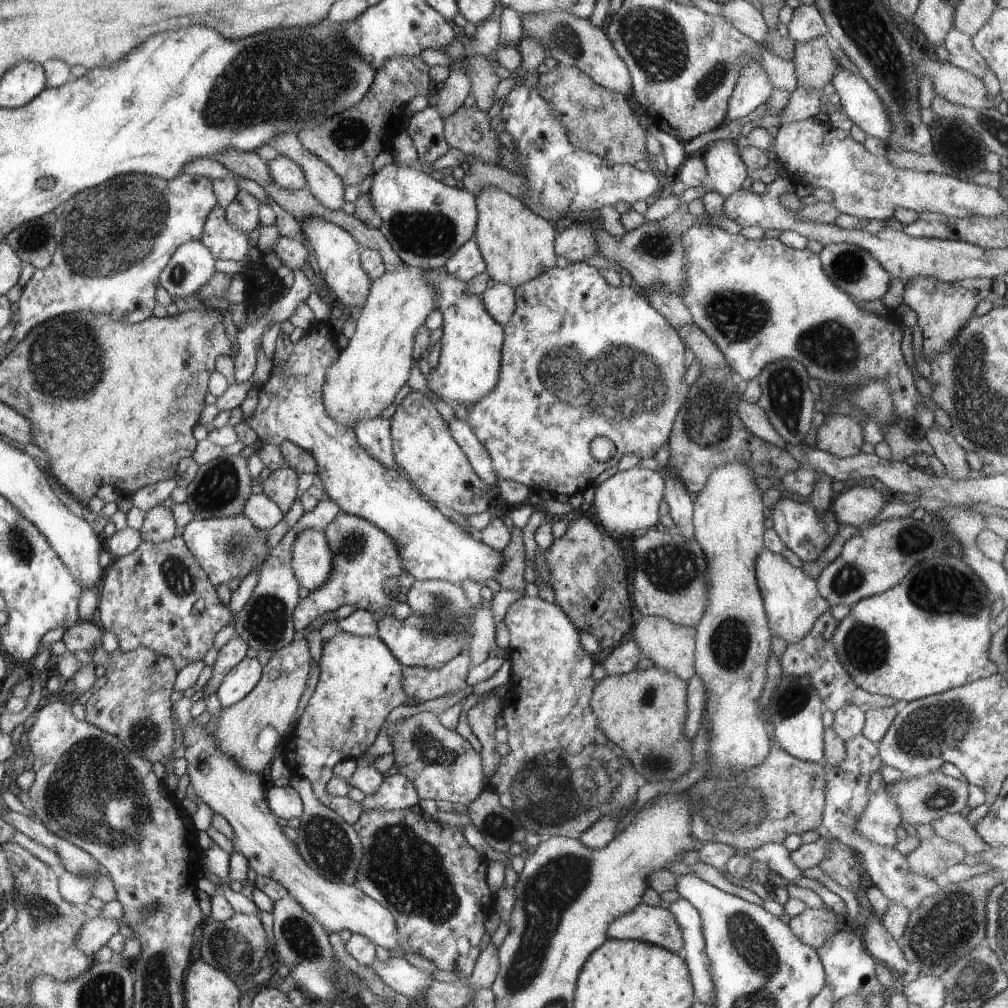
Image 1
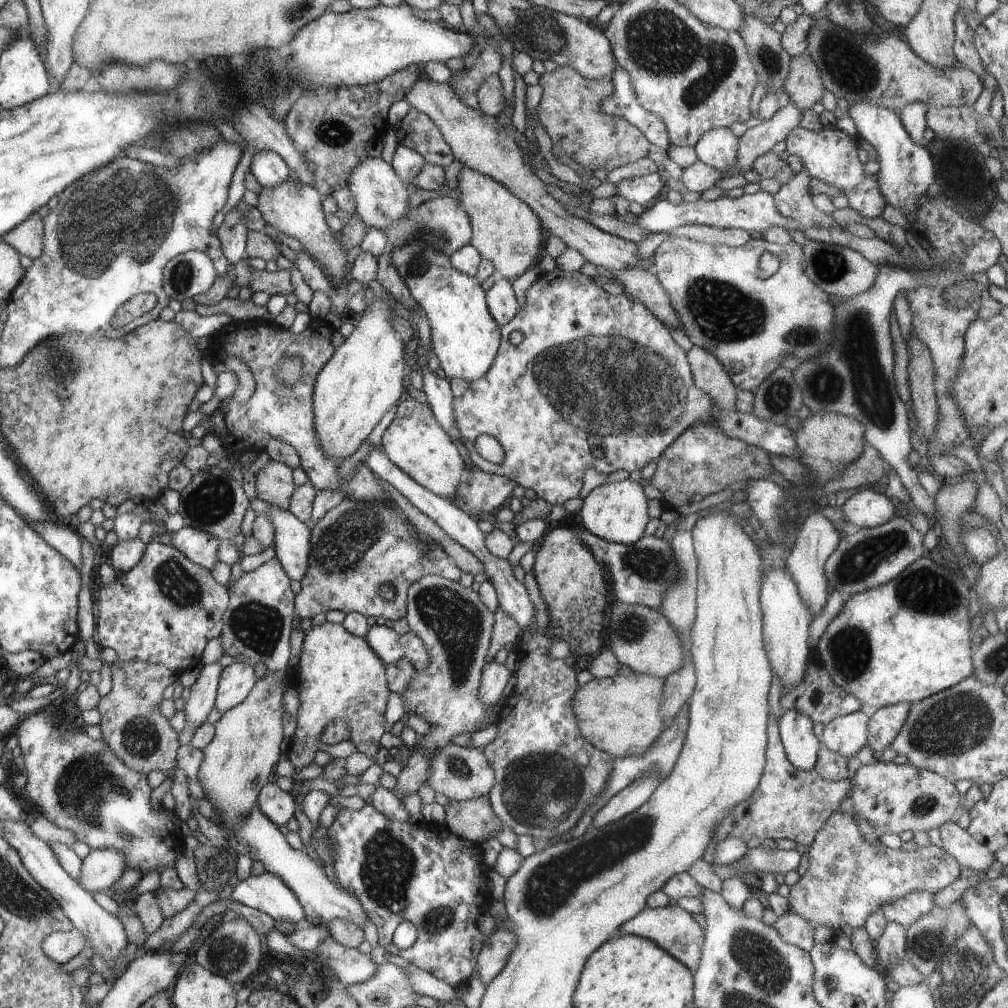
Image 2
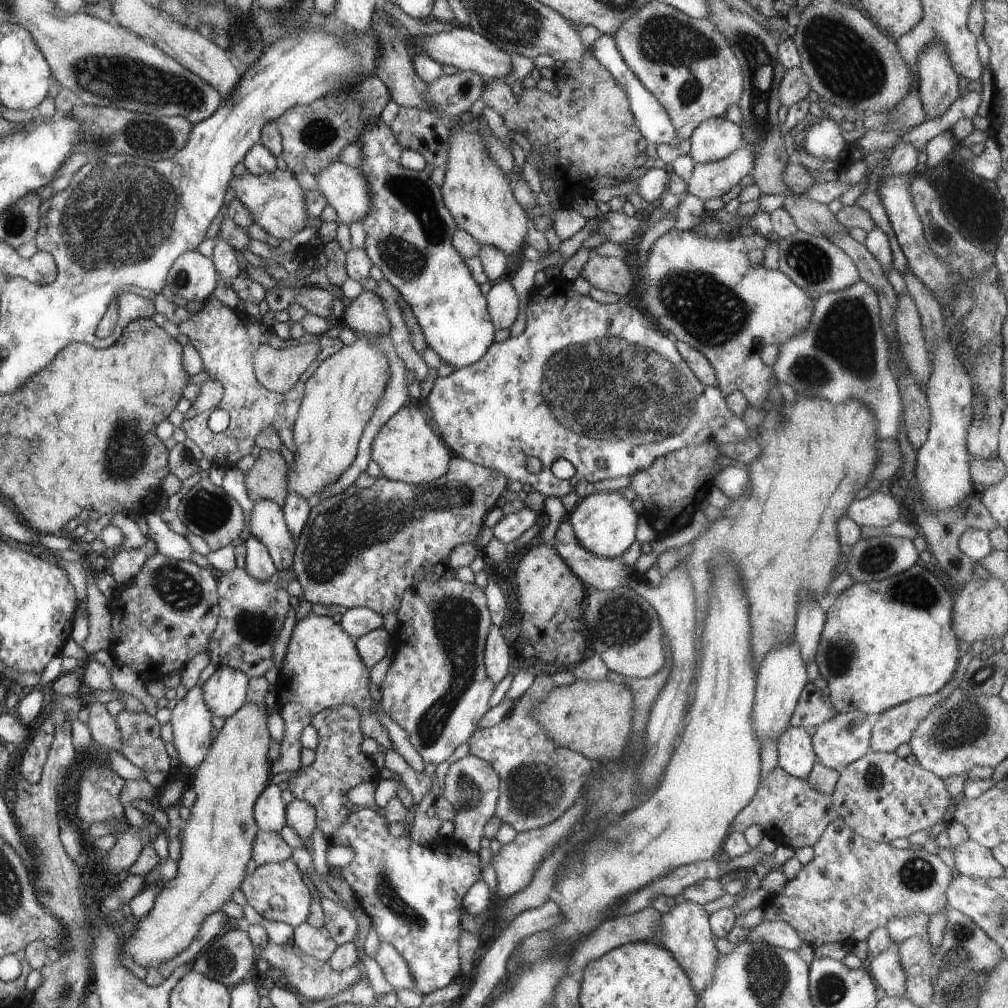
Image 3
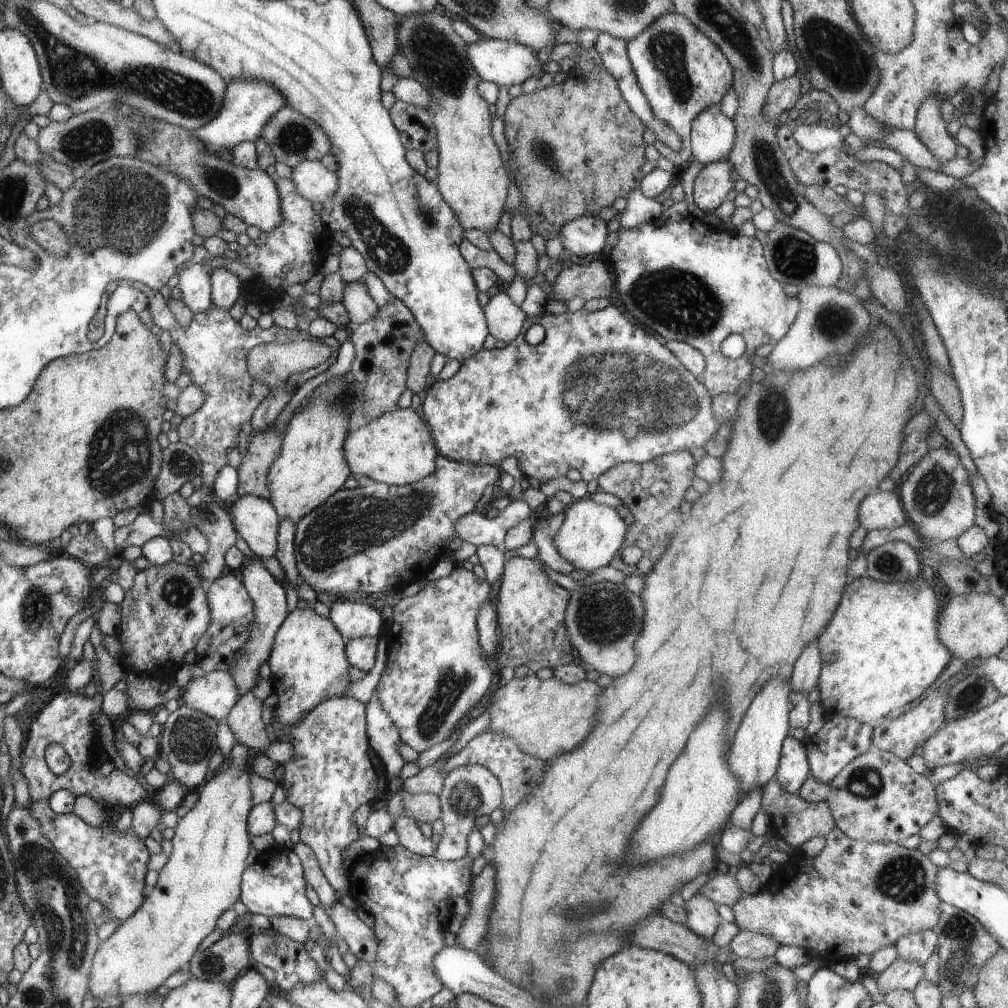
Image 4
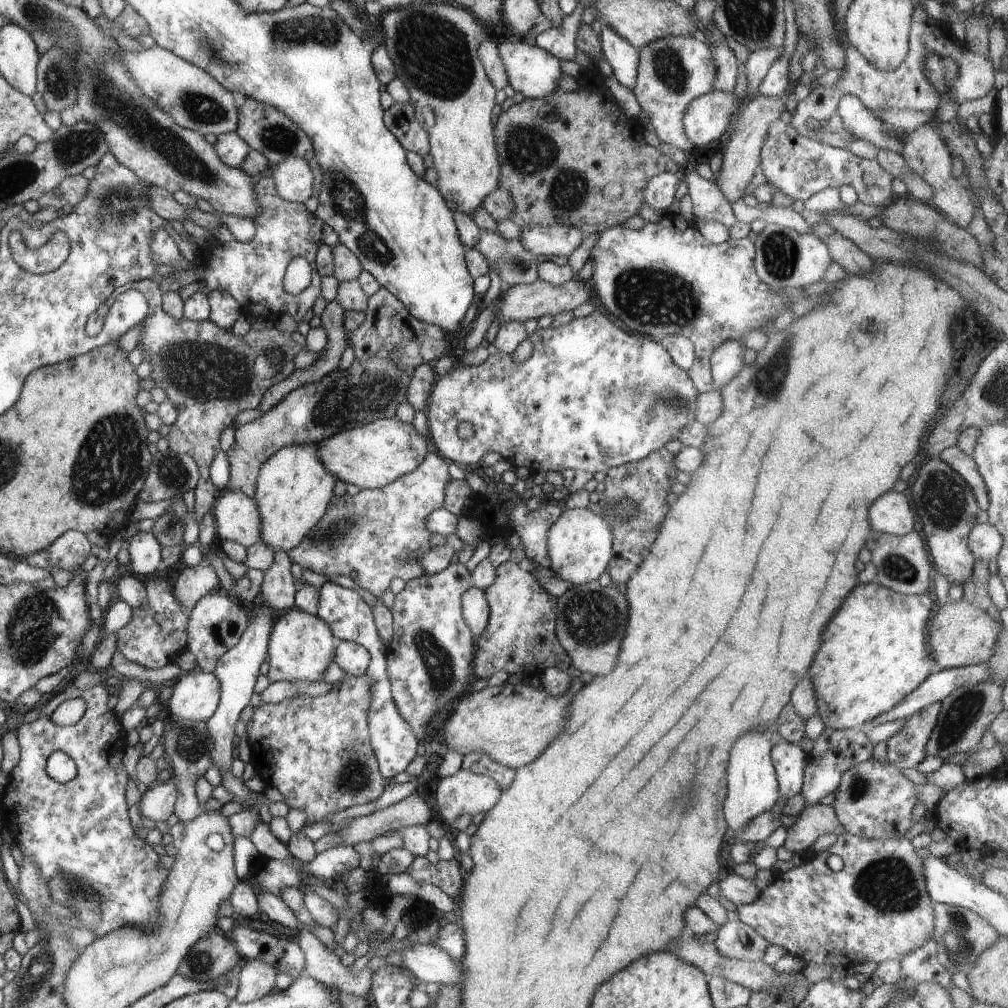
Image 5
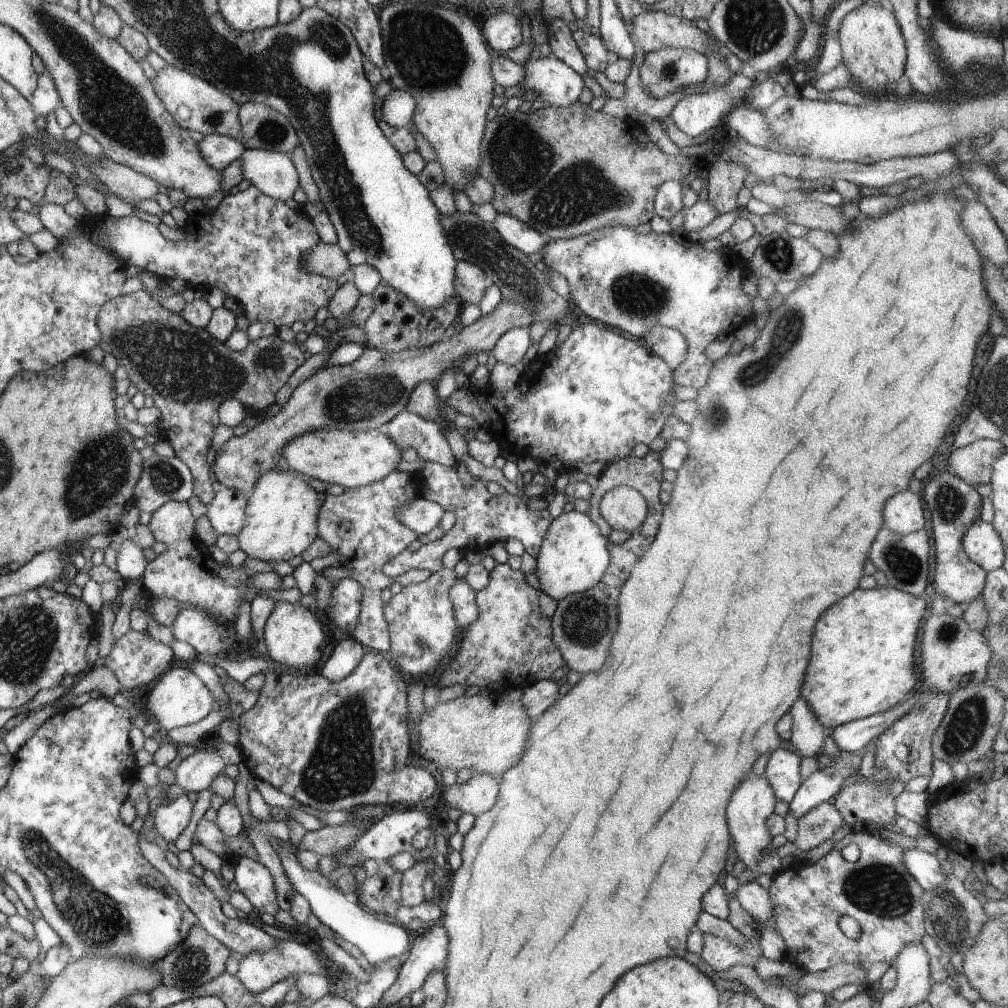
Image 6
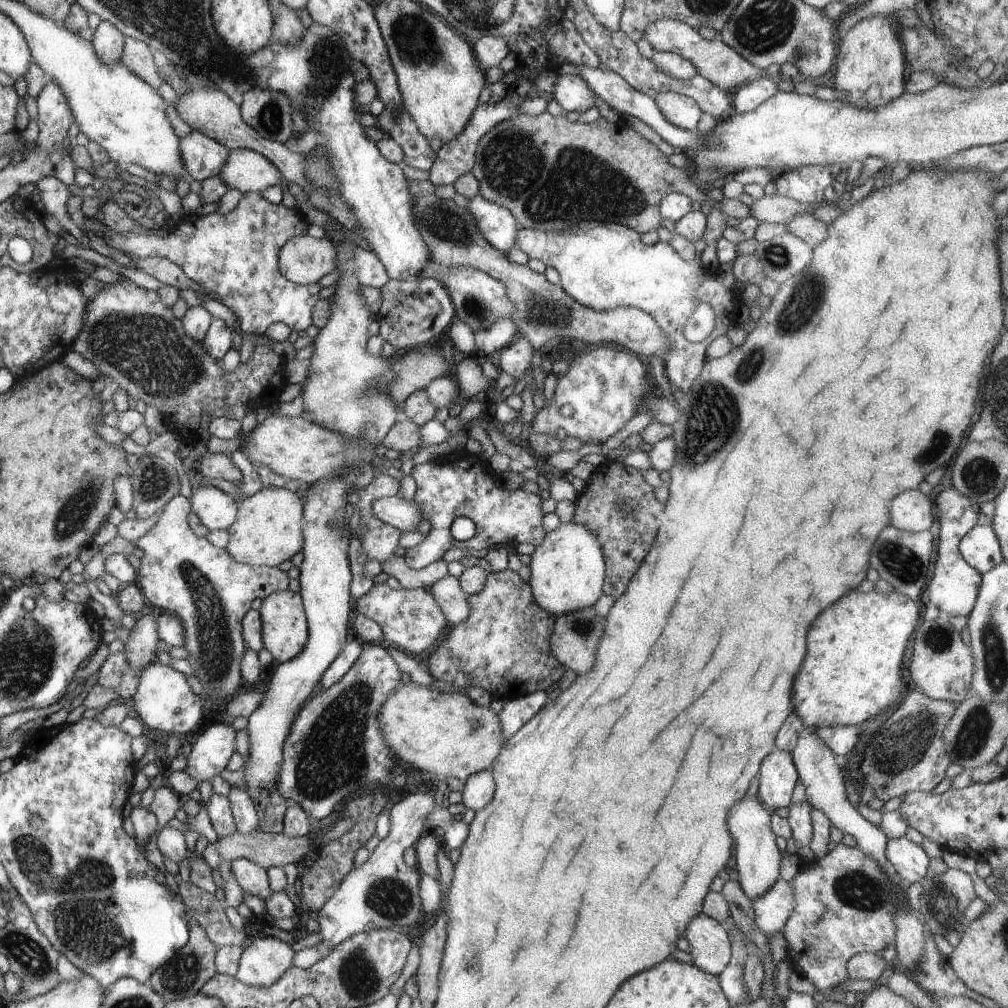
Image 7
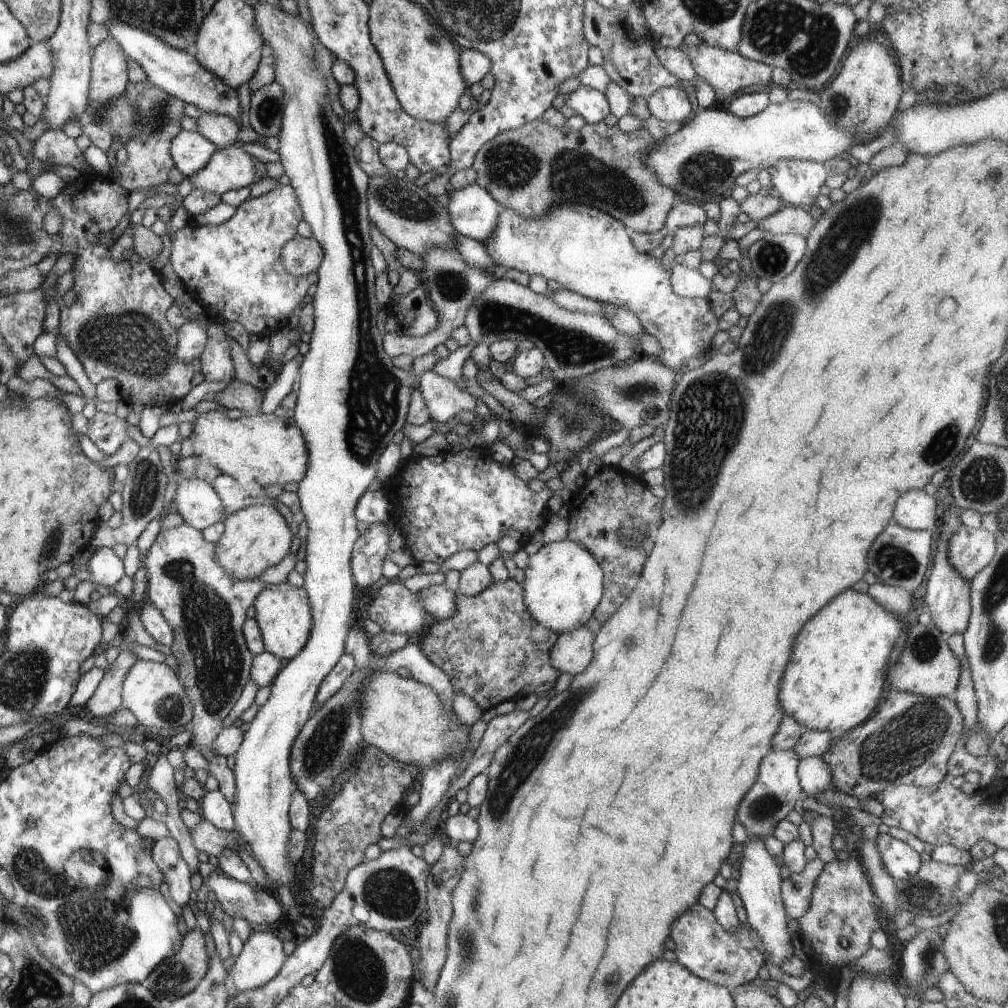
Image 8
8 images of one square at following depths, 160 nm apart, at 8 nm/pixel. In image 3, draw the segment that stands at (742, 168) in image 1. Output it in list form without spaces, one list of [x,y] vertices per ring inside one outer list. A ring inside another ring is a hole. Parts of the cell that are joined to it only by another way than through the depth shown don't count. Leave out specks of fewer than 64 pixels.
[[[725,116],[701,122],[690,140],[689,155],[695,163],[722,160],[734,154],[744,142],[741,126]]]

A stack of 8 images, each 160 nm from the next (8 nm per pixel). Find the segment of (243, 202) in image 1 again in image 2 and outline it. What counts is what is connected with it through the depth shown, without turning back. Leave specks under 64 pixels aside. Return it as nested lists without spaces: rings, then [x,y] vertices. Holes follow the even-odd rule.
[[[231,210],[225,215],[216,235],[221,240],[222,252],[231,265],[245,258],[249,232],[249,228],[246,228],[242,215],[238,211]]]

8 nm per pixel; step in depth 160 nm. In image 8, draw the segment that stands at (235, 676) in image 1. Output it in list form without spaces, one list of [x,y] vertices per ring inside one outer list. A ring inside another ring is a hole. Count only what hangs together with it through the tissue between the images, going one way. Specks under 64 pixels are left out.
[[[138,660],[124,680],[122,707],[134,714],[141,726],[150,728],[182,728],[192,718],[192,706],[180,678],[166,664]]]

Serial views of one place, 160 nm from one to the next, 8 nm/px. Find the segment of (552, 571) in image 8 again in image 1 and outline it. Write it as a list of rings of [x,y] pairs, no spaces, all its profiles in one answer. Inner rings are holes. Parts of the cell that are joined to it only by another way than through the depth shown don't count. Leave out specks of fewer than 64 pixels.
[[[637,466],[621,471],[602,482],[595,489],[592,505],[596,510],[598,524],[613,537],[627,537],[636,530],[648,530],[660,526],[658,507],[665,489],[664,476],[659,470],[640,469]]]

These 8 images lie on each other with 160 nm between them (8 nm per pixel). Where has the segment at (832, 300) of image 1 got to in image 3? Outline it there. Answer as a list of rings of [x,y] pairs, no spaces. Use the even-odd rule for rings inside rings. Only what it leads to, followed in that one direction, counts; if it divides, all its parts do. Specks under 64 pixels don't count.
[[[672,229],[667,233],[664,233],[659,237],[650,247],[648,258],[644,264],[639,268],[637,272],[637,286],[635,291],[640,297],[640,304],[644,306],[644,310],[647,310],[648,314],[656,320],[658,326],[664,330],[664,332],[675,338],[676,341],[682,341],[693,346],[696,350],[699,350],[713,366],[715,370],[715,377],[717,378],[717,386],[723,395],[729,395],[734,391],[742,393],[749,402],[750,406],[756,409],[762,409],[766,407],[769,399],[767,398],[768,380],[771,378],[769,374],[769,368],[760,359],[760,350],[768,344],[777,344],[780,346],[783,342],[786,342],[789,338],[792,338],[796,333],[802,332],[810,322],[812,313],[814,310],[814,300],[810,297],[810,294],[806,293],[803,288],[796,286],[790,278],[788,278],[783,272],[778,269],[772,270],[765,268],[764,265],[753,266],[752,262],[748,259],[748,252],[751,250],[764,249],[768,246],[768,239],[759,235],[758,233],[752,233],[749,236],[742,236],[740,234],[735,237],[726,239],[713,239],[708,235],[701,235],[694,229],[678,230]]]

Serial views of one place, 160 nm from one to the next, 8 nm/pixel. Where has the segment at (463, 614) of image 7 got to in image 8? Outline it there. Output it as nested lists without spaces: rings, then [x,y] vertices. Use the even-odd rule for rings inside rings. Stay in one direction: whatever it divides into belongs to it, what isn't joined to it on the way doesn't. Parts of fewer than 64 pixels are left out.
[[[444,584],[430,586],[416,594],[418,602],[426,606],[433,618],[446,620],[456,614],[456,593]]]

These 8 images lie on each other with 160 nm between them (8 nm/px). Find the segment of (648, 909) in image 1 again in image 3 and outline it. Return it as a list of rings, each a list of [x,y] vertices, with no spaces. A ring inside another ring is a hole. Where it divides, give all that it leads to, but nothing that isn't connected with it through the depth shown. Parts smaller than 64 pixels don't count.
[[[686,901],[674,905],[671,911],[661,916],[658,935],[660,946],[669,950],[678,964],[685,970],[691,980],[692,988],[698,995],[712,982],[714,971],[718,966],[719,950],[712,932],[711,917],[706,913],[703,905]]]

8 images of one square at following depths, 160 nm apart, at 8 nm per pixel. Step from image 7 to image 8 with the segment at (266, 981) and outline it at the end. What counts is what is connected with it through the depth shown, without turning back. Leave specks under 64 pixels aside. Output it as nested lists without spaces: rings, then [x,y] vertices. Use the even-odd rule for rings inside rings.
[[[254,931],[235,960],[229,971],[229,984],[235,991],[243,992],[275,978],[287,957],[283,943],[272,932]]]

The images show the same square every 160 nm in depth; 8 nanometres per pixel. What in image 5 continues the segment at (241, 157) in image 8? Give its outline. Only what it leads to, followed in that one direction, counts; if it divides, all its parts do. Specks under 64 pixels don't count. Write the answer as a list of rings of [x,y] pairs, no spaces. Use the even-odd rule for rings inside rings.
[[[288,157],[269,167],[278,196],[293,203],[304,203],[312,196],[313,174],[305,158]]]

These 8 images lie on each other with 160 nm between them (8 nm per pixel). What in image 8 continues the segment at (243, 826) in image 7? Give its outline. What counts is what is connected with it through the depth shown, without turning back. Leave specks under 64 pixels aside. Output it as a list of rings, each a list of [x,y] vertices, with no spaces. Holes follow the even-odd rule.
[[[182,524],[176,528],[162,530],[144,556],[144,566],[148,572],[146,598],[152,602],[152,606],[161,611],[173,628],[175,639],[170,646],[172,655],[178,660],[178,674],[186,686],[186,695],[194,704],[194,719],[189,728],[192,739],[187,747],[196,748],[206,760],[211,776],[218,780],[219,790],[232,804],[235,800],[235,779],[233,771],[227,766],[227,760],[214,754],[210,750],[214,738],[223,728],[223,721],[234,708],[242,695],[246,682],[252,677],[252,665],[254,655],[249,651],[245,642],[244,625],[248,620],[246,612],[257,601],[258,594],[270,586],[278,586],[287,582],[288,575],[294,570],[298,562],[297,554],[288,554],[277,566],[266,568],[258,578],[246,580],[246,578],[234,578],[234,574],[228,574],[222,564],[218,564],[216,544],[210,543],[204,538],[204,532],[198,532],[196,528]]]

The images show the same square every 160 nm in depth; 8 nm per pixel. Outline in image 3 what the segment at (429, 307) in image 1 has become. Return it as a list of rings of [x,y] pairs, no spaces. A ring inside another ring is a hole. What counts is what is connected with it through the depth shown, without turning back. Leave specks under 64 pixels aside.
[[[359,334],[354,344],[343,345],[306,381],[304,400],[293,426],[297,447],[294,463],[287,470],[287,489],[312,505],[356,460],[365,424],[382,398],[389,362],[369,340],[367,335]]]

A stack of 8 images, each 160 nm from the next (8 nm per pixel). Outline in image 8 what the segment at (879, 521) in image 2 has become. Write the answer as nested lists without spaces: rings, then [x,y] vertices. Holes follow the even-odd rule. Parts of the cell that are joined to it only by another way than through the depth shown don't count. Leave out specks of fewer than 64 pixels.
[[[922,489],[910,490],[894,506],[894,523],[908,529],[936,532],[939,527],[938,504]]]

